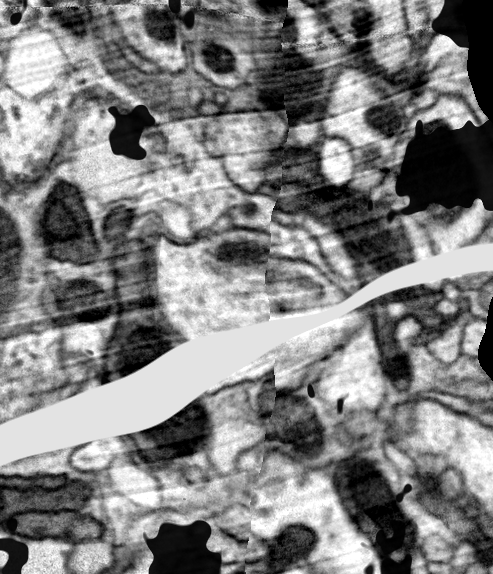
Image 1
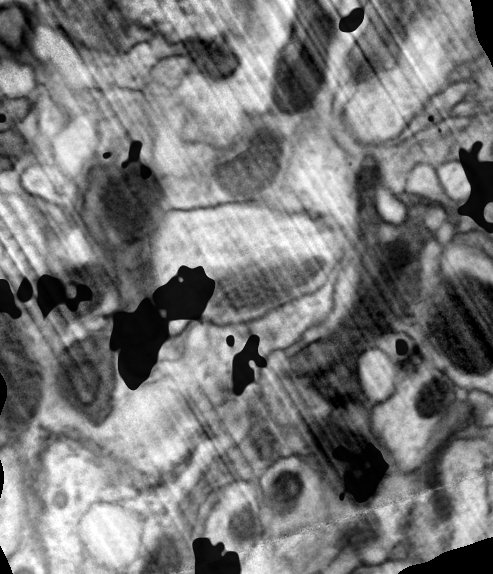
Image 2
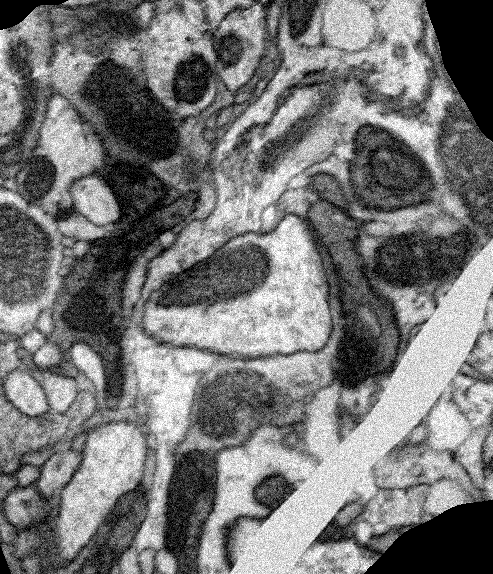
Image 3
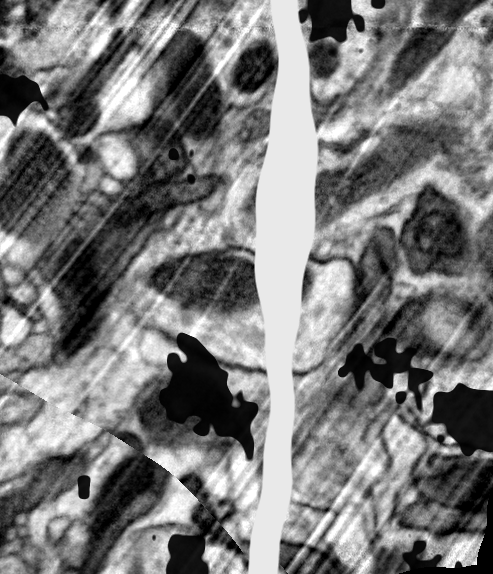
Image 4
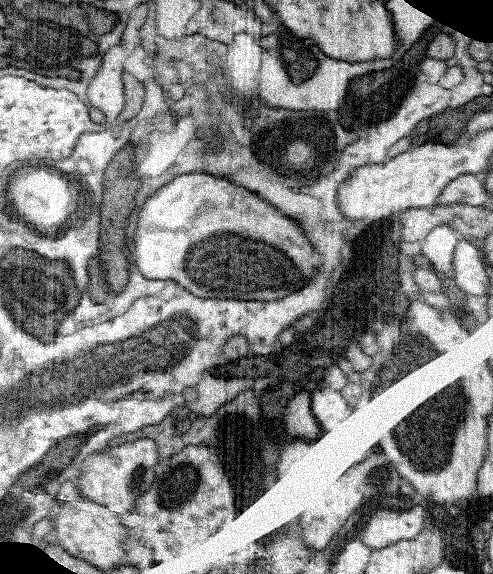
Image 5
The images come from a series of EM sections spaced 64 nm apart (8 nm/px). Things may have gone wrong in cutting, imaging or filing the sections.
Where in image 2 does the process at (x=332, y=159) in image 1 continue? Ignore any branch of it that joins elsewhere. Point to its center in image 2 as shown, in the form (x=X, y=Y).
(x=377, y=377)

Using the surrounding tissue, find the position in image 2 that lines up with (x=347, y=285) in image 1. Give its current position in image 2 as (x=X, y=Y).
(x=348, y=259)

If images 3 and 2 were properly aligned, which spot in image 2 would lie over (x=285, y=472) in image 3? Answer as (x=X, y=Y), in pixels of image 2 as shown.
(x=204, y=87)

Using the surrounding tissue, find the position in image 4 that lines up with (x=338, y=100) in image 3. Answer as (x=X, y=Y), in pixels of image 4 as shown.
(x=417, y=156)

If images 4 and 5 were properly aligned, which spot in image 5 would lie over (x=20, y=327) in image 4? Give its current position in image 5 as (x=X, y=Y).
(x=434, y=249)

